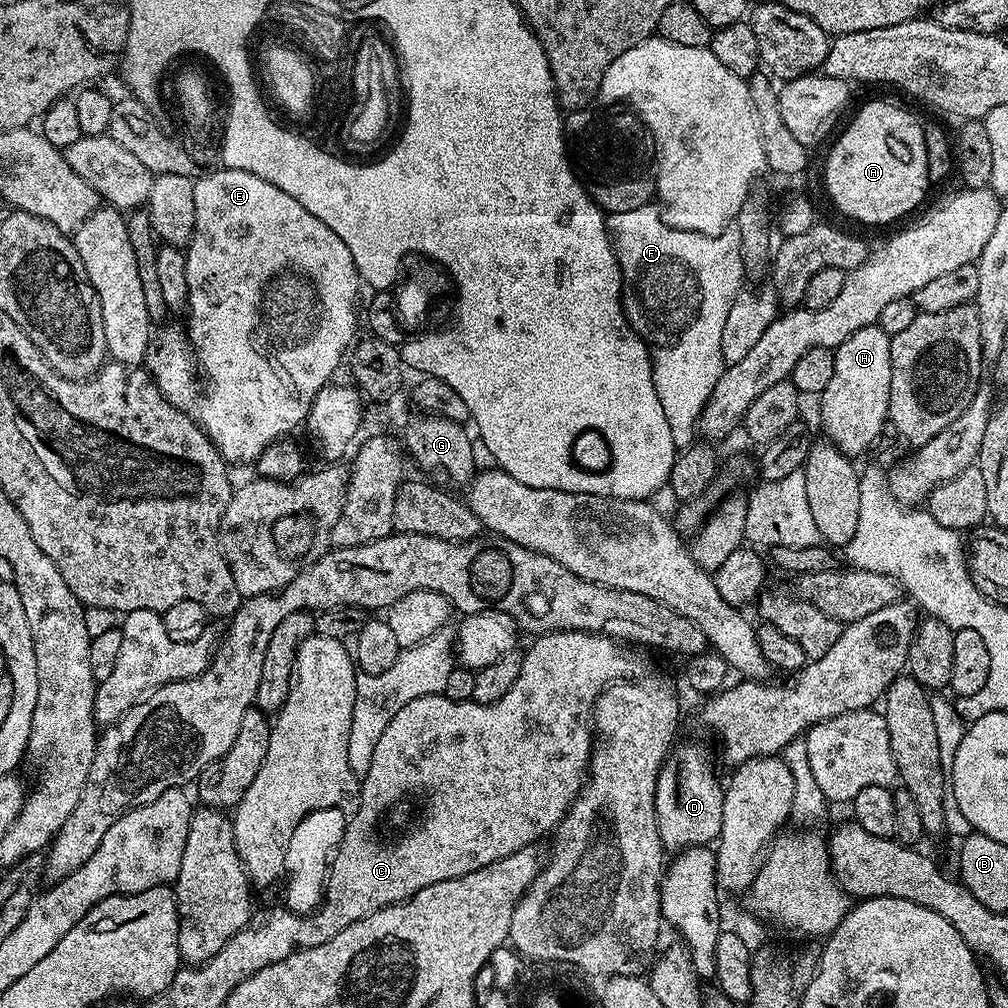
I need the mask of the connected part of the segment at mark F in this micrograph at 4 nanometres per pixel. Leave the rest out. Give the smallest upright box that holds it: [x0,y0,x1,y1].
[607,204,746,450]

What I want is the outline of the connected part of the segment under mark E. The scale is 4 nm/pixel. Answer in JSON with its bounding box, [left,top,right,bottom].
[146,167,362,465]

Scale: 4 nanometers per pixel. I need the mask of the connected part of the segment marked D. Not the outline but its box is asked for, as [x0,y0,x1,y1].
[654,744,723,854]

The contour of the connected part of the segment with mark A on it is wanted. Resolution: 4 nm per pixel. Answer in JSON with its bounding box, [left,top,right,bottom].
[824,100,930,224]

